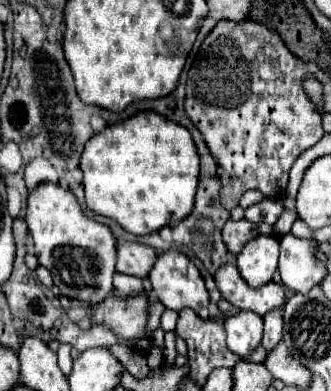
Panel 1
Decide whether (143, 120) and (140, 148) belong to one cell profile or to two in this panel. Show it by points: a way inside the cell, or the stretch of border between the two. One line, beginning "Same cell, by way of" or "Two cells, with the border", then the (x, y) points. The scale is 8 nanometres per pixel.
Same cell, by way of (139, 132)

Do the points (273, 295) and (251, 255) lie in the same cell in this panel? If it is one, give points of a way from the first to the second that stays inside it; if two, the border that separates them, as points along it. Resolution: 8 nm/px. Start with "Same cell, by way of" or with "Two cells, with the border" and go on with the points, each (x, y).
Two cells, with the border (234, 261), (236, 268), (241, 272), (241, 277), (252, 288), (260, 287), (273, 280)

